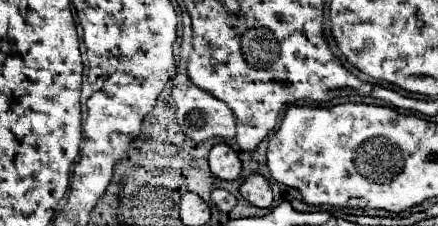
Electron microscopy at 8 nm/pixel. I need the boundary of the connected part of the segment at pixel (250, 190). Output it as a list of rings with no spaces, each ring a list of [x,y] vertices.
[[[252,173],[242,185],[240,185],[240,195],[250,201],[256,207],[270,207],[272,205],[272,191],[268,179],[264,179],[258,173]]]

